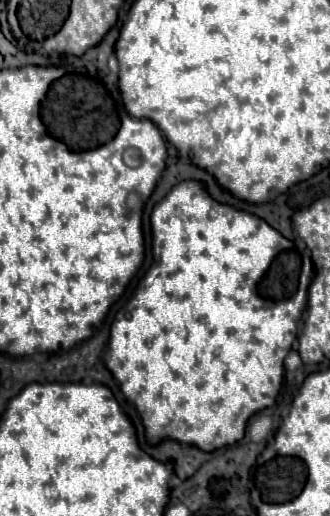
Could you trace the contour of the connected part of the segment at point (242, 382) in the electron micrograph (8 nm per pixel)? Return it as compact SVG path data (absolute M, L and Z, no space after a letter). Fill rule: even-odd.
M193 180L177 184L153 208L151 234L153 234L153 264L145 272L145 276L139 280L135 296L117 312L113 326L111 326L111 338L109 338L109 346L103 356L103 362L105 362L107 370L113 374L113 378L119 382L119 388L125 394L125 398L137 408L149 446L155 446L163 440L177 440L181 444L197 446L203 452L213 452L217 448L223 448L227 444L235 444L237 440L241 440L245 434L247 420L255 412L269 408L275 402L281 382L283 382L283 358L287 356L293 340L297 338L299 322L303 318L303 310L307 304L307 288L311 284L313 262L311 262L307 248L301 246L301 250L299 250L295 246L295 242L283 238L265 220L261 220L253 214L239 212L231 206L217 204L215 200L209 198L205 188Z

